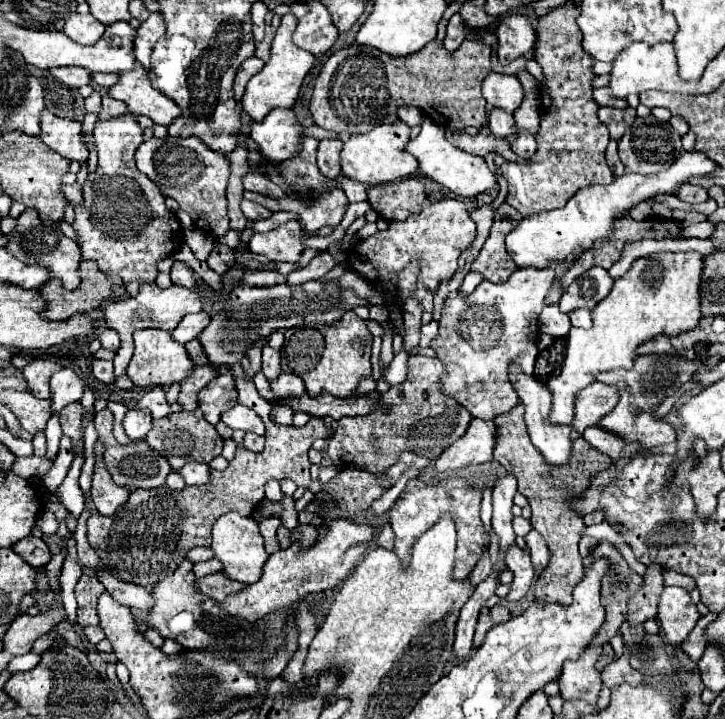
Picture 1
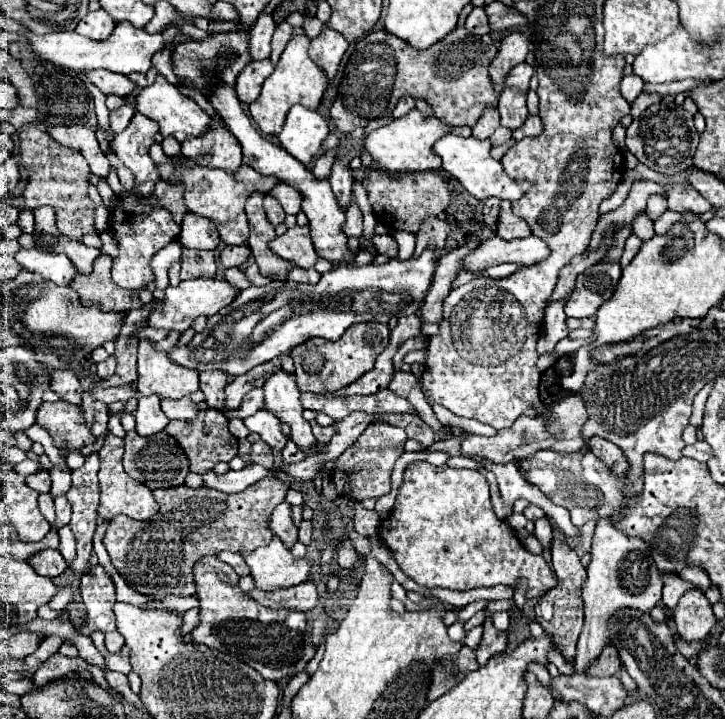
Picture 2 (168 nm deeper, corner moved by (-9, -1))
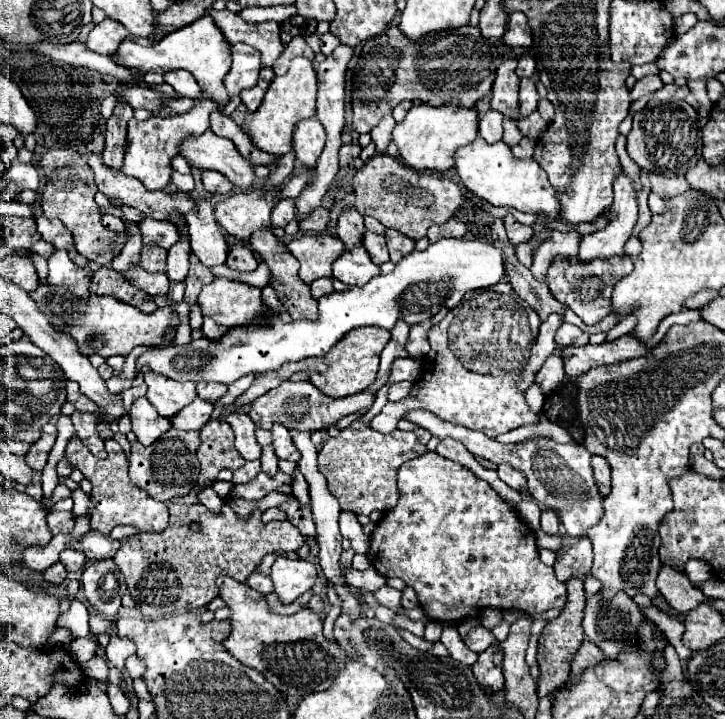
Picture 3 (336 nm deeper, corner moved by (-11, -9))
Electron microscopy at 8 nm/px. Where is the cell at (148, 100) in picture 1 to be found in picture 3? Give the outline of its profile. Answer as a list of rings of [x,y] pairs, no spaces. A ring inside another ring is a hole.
[[[212,130],[204,132],[198,138],[184,140],[180,146],[180,154],[190,162],[190,166],[224,174],[238,190],[252,188],[256,180],[252,164],[242,158],[234,142],[216,136]]]

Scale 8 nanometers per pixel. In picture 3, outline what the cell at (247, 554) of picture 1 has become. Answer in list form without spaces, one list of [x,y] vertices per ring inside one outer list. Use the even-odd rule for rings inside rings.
[[[276,558],[270,574],[274,582],[274,592],[280,596],[284,604],[294,602],[300,594],[310,590],[316,582],[316,568],[308,560],[290,560],[290,558]]]

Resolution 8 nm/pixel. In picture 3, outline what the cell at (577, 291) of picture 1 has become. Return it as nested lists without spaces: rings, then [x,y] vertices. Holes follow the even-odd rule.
[[[630,256],[596,258],[596,262],[588,262],[588,266],[580,266],[580,262],[558,262],[552,268],[552,274],[548,270],[546,284],[558,302],[566,304],[584,324],[592,326],[612,312],[612,288],[620,278],[630,274],[632,268],[634,264]]]

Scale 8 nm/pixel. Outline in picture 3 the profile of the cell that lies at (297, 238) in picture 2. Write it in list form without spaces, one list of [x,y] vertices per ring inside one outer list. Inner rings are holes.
[[[306,234],[290,242],[288,250],[300,262],[300,278],[312,284],[316,278],[332,276],[332,262],[344,254],[344,244],[332,234]]]

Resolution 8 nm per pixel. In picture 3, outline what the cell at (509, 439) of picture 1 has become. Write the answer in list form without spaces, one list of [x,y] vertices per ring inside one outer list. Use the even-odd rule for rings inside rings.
[[[570,580],[568,586],[568,602],[562,610],[562,614],[556,620],[550,620],[538,640],[538,664],[540,664],[540,678],[538,678],[538,698],[544,698],[544,694],[552,694],[556,688],[560,688],[568,676],[570,676],[570,662],[580,648],[584,640],[582,630],[582,610],[584,610],[584,590],[582,580]]]

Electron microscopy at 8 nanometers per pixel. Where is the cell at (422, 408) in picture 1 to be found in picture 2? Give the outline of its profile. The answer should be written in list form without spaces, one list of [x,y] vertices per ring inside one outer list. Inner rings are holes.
[[[374,414],[372,422],[378,422],[378,420],[406,430],[406,436],[420,442],[424,448],[428,448],[436,442],[434,430],[416,414]]]

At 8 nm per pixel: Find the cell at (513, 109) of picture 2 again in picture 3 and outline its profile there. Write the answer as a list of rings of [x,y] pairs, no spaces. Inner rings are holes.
[[[534,74],[532,78],[522,78],[522,82],[520,82],[520,112],[518,112],[516,120],[522,116],[528,116],[530,112],[536,110],[536,106],[540,102],[540,96],[536,92],[536,82],[538,82],[538,74]]]

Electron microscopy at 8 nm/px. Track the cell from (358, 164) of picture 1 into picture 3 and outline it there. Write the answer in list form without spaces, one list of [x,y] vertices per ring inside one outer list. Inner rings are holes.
[[[418,104],[414,106],[406,120],[396,124],[392,132],[392,140],[398,148],[398,158],[408,164],[410,168],[424,172],[424,170],[434,170],[434,172],[444,172],[454,166],[454,154],[458,148],[470,144],[478,136],[478,112],[476,108],[468,110],[462,106],[430,106],[430,104]]]

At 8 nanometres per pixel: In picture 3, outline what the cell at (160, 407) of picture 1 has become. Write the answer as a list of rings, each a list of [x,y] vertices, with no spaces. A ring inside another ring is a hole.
[[[196,398],[180,414],[172,418],[172,426],[178,430],[200,430],[210,420],[212,410],[214,410],[214,402]]]

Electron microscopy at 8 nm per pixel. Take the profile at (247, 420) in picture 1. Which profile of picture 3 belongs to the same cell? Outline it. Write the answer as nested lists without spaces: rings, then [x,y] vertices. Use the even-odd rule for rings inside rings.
[[[274,426],[272,428],[272,434],[274,434],[274,448],[276,448],[276,456],[278,458],[286,458],[286,460],[292,460],[292,462],[298,462],[300,460],[300,452],[296,450],[294,442],[292,442],[292,436],[288,434],[288,428],[284,426]]]

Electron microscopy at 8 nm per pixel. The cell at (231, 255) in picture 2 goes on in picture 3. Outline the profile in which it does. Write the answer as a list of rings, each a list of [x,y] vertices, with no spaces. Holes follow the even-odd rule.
[[[236,244],[230,252],[228,252],[228,260],[226,264],[232,268],[232,270],[238,270],[238,272],[252,272],[258,268],[258,262],[252,254],[252,248],[248,244]]]

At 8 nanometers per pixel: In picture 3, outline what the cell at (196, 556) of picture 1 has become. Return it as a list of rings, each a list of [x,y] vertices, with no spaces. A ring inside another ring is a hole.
[[[250,574],[246,584],[262,594],[270,594],[272,592],[272,580],[268,576],[262,576],[262,574]]]

